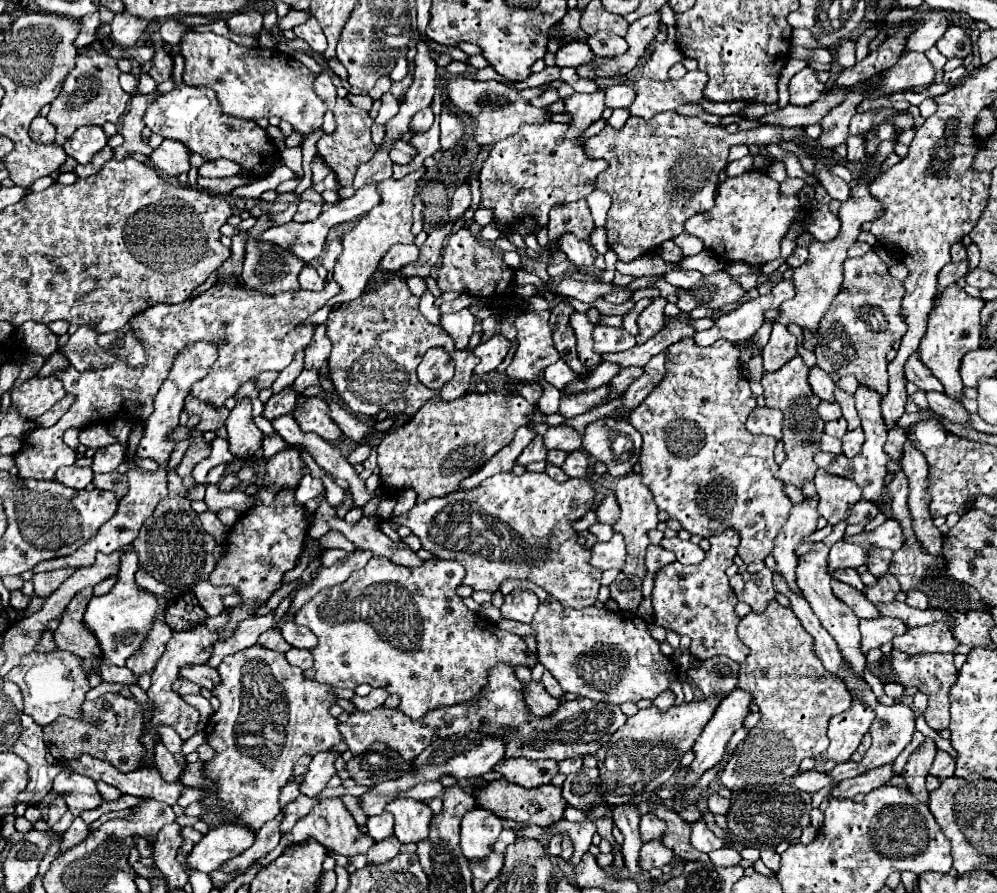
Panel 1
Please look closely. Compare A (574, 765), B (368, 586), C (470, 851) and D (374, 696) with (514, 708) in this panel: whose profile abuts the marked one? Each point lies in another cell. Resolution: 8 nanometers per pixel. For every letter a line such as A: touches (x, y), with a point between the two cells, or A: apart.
A: touches (571, 757)
B: touches (457, 702)
C: apart
D: touches (370, 709)

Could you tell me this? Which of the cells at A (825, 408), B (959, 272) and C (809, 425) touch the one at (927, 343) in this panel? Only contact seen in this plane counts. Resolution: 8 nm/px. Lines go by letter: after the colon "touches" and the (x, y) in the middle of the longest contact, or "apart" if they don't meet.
A: apart
B: touches (947, 288)
C: apart

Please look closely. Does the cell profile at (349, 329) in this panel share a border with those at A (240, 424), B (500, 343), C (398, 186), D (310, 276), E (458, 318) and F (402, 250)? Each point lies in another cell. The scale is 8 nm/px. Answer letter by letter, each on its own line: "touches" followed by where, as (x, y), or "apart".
A: apart
B: touches (476, 365)
C: touches (364, 289)
D: apart
E: touches (451, 338)
F: touches (387, 270)

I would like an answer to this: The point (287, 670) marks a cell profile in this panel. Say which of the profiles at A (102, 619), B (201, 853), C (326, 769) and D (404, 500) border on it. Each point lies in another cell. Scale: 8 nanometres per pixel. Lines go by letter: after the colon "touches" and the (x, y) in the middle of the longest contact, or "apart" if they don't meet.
A: apart
B: touches (245, 825)
C: touches (320, 751)
D: apart

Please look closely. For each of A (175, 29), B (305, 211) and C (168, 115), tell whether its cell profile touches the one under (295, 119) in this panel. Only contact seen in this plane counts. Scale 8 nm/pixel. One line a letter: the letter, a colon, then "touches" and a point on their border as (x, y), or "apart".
A: touches (183, 36)
B: apart
C: touches (219, 102)

